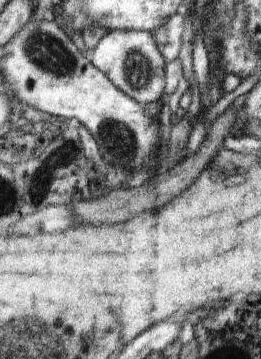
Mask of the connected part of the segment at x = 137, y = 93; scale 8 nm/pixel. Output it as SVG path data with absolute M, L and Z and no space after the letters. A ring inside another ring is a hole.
M112 30L90 51L90 61L101 72L109 76L110 81L138 103L156 103L162 97L164 89L164 56L155 37L140 30Z

